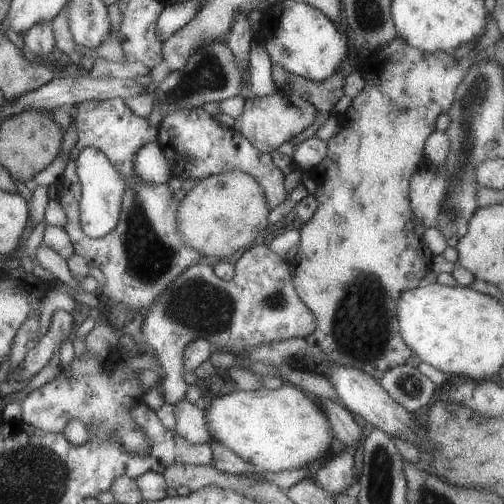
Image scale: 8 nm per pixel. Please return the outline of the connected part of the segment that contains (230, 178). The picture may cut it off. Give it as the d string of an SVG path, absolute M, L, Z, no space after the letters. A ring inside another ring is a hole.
M228 171L196 182L185 194L177 210L177 227L183 241L201 253L205 260L227 260L266 230L269 211L264 191L256 178L242 171Z

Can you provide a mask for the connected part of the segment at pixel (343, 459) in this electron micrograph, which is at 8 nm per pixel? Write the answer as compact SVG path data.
M346 449L334 458L328 457L326 464L314 472L315 482L333 495L346 493L357 479L353 453L351 449Z

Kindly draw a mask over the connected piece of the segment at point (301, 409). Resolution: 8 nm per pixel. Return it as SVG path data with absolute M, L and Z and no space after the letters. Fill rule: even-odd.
M286 382L279 389L262 388L257 391L241 391L237 389L229 395L216 396L214 400L204 401L208 409L208 430L213 432L214 440L228 447L247 463L252 463L257 469L268 472L287 471L311 465L326 456L335 434L323 408L310 393L300 386Z

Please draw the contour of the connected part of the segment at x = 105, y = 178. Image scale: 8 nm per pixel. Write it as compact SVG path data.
M86 147L77 158L77 175L81 182L81 199L79 202L82 230L93 239L99 239L112 232L118 224L123 194L125 193L125 176L108 160L105 152L94 147Z

